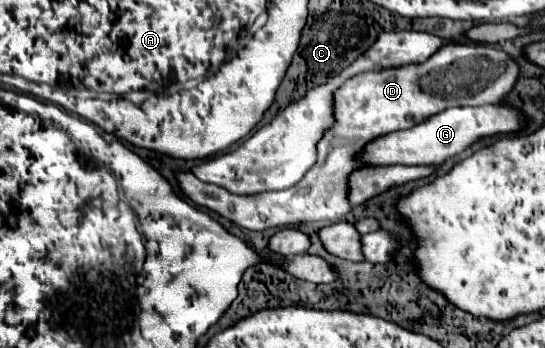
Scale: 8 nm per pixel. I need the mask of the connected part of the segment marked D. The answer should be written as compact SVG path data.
M446 44L446 46L442 46L442 50L434 52L434 56L430 56L426 62L404 64L398 68L386 68L382 72L364 72L364 74L358 74L356 78L346 80L344 86L340 86L334 92L334 126L330 130L326 130L326 134L318 142L318 160L296 186L282 190L282 192L260 192L260 194L252 194L252 196L238 196L238 194L232 194L232 192L218 188L214 184L204 184L198 178L194 178L194 174L190 174L190 172L178 172L176 180L182 188L182 192L194 204L204 206L212 212L218 212L220 216L228 218L230 222L234 222L242 228L254 230L254 232L262 232L266 228L300 224L300 222L316 222L316 220L338 222L342 216L346 216L346 212L352 210L352 206L348 204L348 198L346 198L348 174L360 168L356 156L362 150L362 146L366 146L366 142L374 140L376 136L388 134L388 132L412 128L412 126L420 124L422 120L426 120L428 116L438 114L438 112L452 108L452 106L496 104L512 90L516 78L518 78L518 64L502 50L494 50L494 48L484 46L484 44Z

